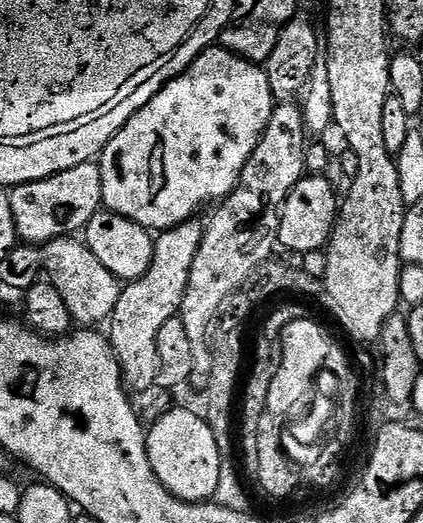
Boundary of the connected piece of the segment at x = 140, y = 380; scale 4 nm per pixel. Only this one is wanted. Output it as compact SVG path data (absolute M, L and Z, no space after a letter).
M193 218L177 228L168 228L154 240L154 254L150 270L142 278L125 283L120 290L118 306L114 306L110 327L106 335L112 345L116 360L120 363L120 375L129 393L148 392L157 387L160 379L158 370L158 333L166 322L177 319L190 282L191 266L202 245L205 225Z

